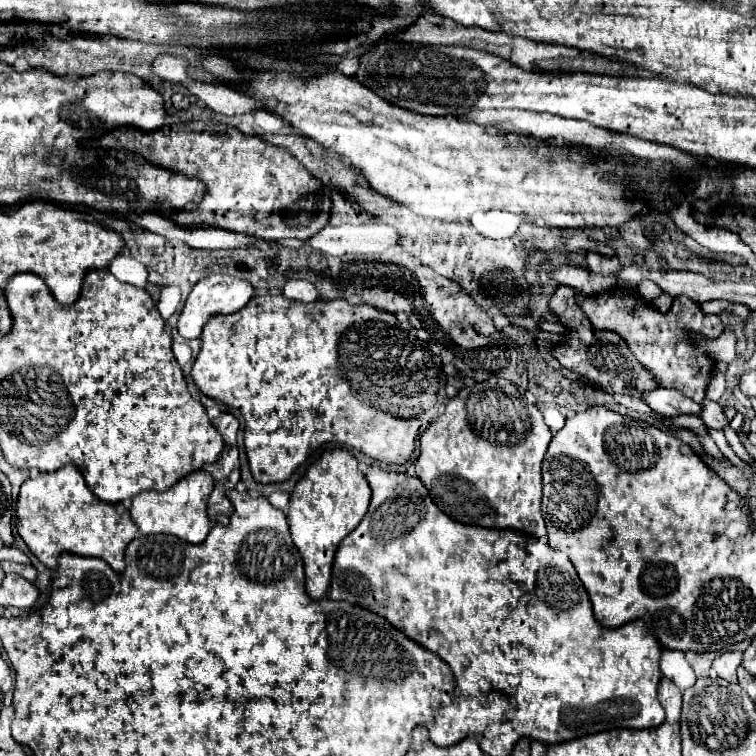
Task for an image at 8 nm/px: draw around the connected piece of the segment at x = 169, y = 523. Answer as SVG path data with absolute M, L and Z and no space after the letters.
M194 471L182 477L172 489L164 493L140 493L132 499L130 517L138 525L142 535L168 533L176 535L188 543L200 543L210 531L210 521L206 515L206 503L214 489L214 481L206 471Z

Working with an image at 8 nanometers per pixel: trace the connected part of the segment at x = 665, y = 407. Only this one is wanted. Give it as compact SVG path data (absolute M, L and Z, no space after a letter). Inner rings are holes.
M656 387L654 391L644 391L642 401L654 409L660 415L666 417L676 417L676 415L698 415L700 405L688 401L680 391L676 389L666 389L666 387Z

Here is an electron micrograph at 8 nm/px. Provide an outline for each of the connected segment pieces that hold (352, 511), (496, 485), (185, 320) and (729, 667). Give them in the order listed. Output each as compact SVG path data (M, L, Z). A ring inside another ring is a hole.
M332 449L322 453L322 457L316 459L308 467L306 475L296 483L290 495L286 517L288 517L292 541L304 561L306 593L312 599L326 597L336 549L340 541L348 533L352 533L352 529L362 521L370 497L372 493L368 489L366 477L358 469L356 457L346 449Z
M506 381L476 383L460 389L458 395L446 403L444 413L422 433L422 453L416 461L416 477L430 491L436 507L458 523L486 529L510 529L532 537L544 537L546 529L540 511L542 459L550 439L552 433L542 419L542 411L530 399L520 397L514 385Z
M218 273L218 275L210 275L206 279L200 279L194 289L190 291L184 309L180 313L180 335L184 339L196 339L202 333L204 323L212 317L212 315L228 315L228 313L236 313L240 311L250 299L254 297L254 289L248 281L238 279L238 277L230 277L226 273Z
M738 651L724 653L724 655L720 655L720 657L714 659L712 669L718 673L718 677L734 683L736 681L736 669L738 669L740 661L742 661L742 653L738 653Z

